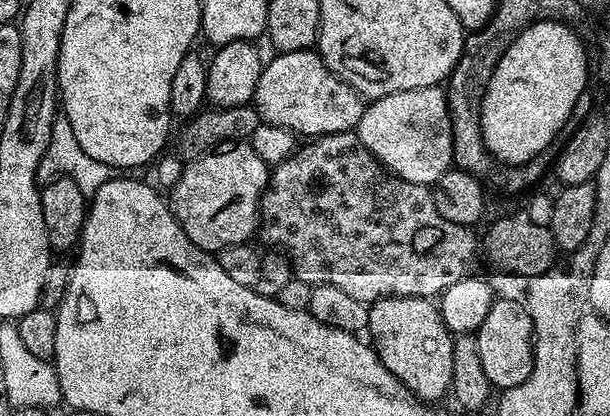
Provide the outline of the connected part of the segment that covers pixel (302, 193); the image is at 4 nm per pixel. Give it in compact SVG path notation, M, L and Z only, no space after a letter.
M357 132L330 133L327 137L319 137L306 150L295 152L284 163L273 166L270 175L270 184L266 186L266 192L262 194L260 206L260 237L270 244L270 247L280 247L281 252L290 258L292 273L295 278L306 280L312 286L331 285L340 287L340 291L348 291L352 299L360 299L367 303L379 301L382 297L425 297L427 299L437 298L452 283L467 276L471 272L470 264L474 256L479 256L480 241L474 238L475 230L465 225L457 225L446 221L436 211L434 198L429 188L406 181L402 177L396 177L389 172L385 165L378 158L374 157L362 145Z

